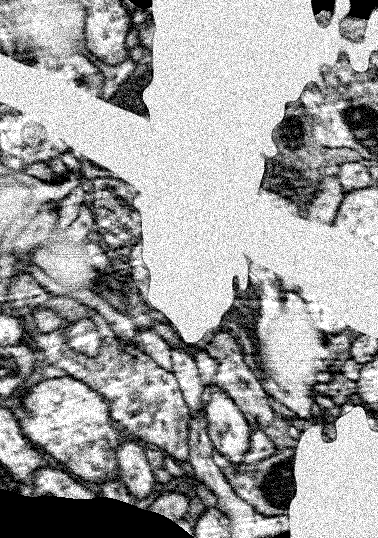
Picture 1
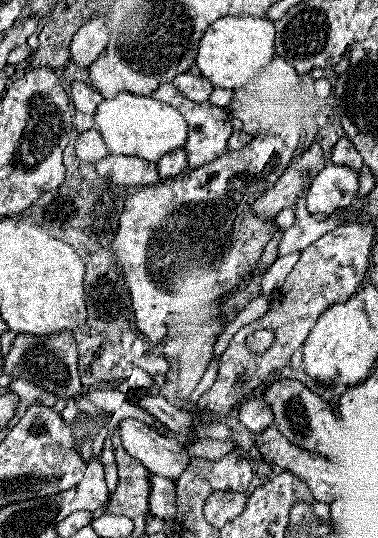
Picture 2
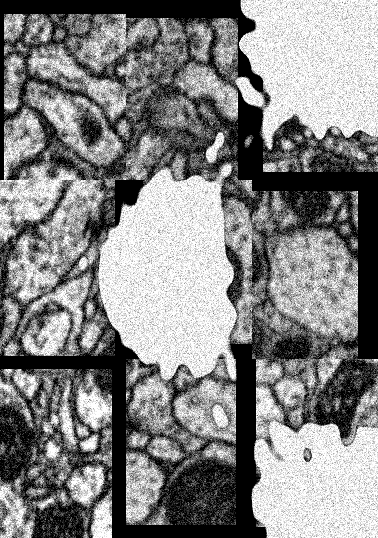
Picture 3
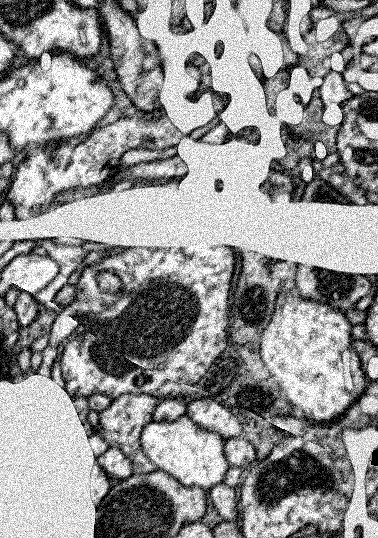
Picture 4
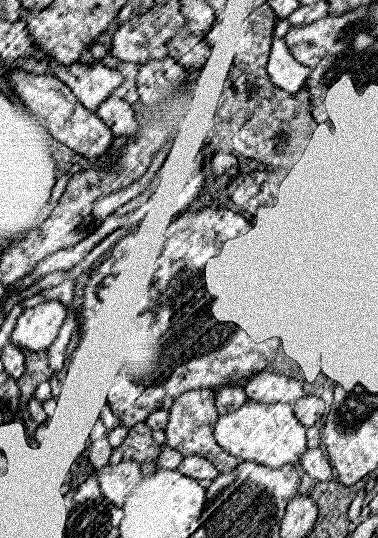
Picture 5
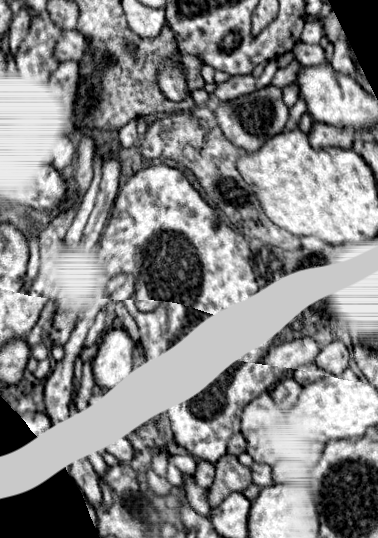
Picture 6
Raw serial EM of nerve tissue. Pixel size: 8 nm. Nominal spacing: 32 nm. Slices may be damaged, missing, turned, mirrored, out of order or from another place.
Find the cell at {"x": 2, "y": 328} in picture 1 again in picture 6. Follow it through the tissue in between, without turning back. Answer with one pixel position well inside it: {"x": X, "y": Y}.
{"x": 58, "y": 150}

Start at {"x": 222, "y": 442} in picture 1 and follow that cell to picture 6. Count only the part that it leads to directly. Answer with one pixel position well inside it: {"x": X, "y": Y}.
{"x": 113, "y": 362}

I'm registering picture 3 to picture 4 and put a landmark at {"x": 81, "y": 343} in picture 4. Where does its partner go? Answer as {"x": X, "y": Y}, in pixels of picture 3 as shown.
{"x": 86, "y": 381}

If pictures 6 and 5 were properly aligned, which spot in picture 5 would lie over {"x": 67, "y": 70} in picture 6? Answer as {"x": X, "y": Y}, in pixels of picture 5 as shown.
{"x": 168, "y": 64}

